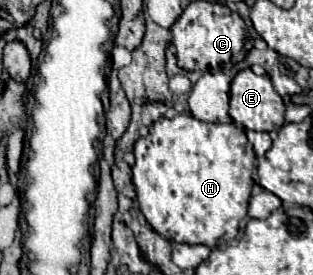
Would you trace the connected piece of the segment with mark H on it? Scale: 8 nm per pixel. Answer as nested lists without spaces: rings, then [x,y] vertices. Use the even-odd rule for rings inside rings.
[[[178,114],[174,118],[164,118],[150,126],[148,136],[138,138],[134,144],[136,164],[132,166],[132,184],[136,190],[136,200],[140,212],[148,224],[166,240],[184,244],[204,244],[218,246],[222,240],[234,240],[238,226],[248,212],[250,190],[254,186],[252,172],[256,156],[252,144],[248,142],[242,128],[236,124],[208,124],[200,122],[190,114]]]

